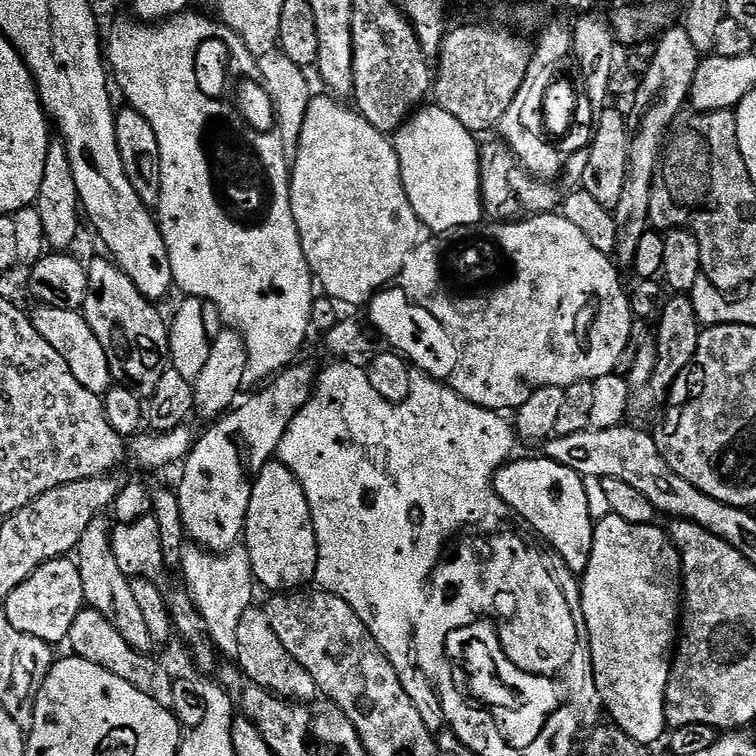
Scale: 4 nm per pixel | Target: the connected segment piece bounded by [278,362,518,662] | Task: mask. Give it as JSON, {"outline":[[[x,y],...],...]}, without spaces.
{"outline":[[[334,362],[326,372],[319,373],[316,387],[311,399],[296,417],[290,422],[286,434],[282,438],[278,449],[279,463],[285,464],[298,479],[308,496],[308,504],[312,507],[312,521],[316,538],[320,542],[320,562],[318,565],[318,584],[321,589],[338,598],[345,600],[350,607],[356,610],[358,618],[370,630],[370,634],[379,642],[384,653],[393,662],[401,662],[413,655],[414,652],[414,627],[412,628],[412,615],[429,603],[430,581],[437,564],[445,555],[444,543],[455,532],[468,528],[471,524],[480,524],[491,516],[496,516],[502,511],[502,505],[494,495],[494,481],[496,472],[513,459],[516,444],[518,445],[518,433],[511,423],[503,420],[499,411],[491,408],[480,408],[477,405],[464,400],[450,387],[434,378],[420,374],[412,382],[411,394],[407,400],[393,402],[387,400],[379,390],[373,386],[372,379],[367,371],[356,362]]]}

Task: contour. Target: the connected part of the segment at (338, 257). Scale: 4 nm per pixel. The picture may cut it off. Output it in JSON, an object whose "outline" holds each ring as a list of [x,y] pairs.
{"outline":[[[313,95],[310,106],[306,110],[306,122],[302,122],[302,134],[296,143],[294,163],[290,168],[292,174],[290,206],[294,210],[294,222],[298,226],[298,234],[302,238],[302,250],[306,254],[308,265],[312,267],[312,275],[318,281],[319,287],[327,295],[338,298],[342,302],[354,302],[357,306],[364,306],[377,292],[387,289],[390,285],[388,283],[391,280],[393,283],[403,268],[409,267],[414,256],[412,251],[415,250],[416,243],[420,240],[422,225],[410,198],[406,194],[406,186],[402,182],[402,170],[400,169],[400,159],[396,153],[395,143],[385,133],[379,132],[374,126],[370,126],[370,122],[366,122],[366,118],[361,116],[355,107],[349,106],[347,108],[344,105],[347,103],[341,102],[335,95],[323,95]]]}

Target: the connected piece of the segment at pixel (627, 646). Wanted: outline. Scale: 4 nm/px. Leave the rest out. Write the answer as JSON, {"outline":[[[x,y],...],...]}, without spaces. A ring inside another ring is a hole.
{"outline":[[[615,514],[601,515],[594,527],[590,562],[582,573],[584,585],[580,588],[580,604],[578,600],[578,612],[582,617],[582,628],[583,631],[584,628],[588,631],[588,652],[592,655],[592,676],[596,679],[596,692],[600,695],[605,710],[612,715],[611,723],[626,734],[630,734],[630,738],[634,738],[634,742],[642,742],[649,746],[656,746],[660,739],[663,741],[669,731],[666,716],[666,692],[670,682],[670,674],[674,667],[674,649],[677,647],[678,633],[682,628],[682,563],[680,551],[673,543],[671,535],[665,529],[663,532],[662,529],[656,527],[655,523],[635,525],[634,522],[628,522],[625,518],[620,518]]]}

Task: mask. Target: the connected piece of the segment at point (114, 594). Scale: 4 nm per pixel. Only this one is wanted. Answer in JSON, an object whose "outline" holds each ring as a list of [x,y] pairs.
{"outline":[[[97,516],[90,522],[76,549],[76,560],[82,574],[82,584],[85,603],[98,610],[117,630],[126,638],[128,644],[139,652],[151,653],[154,645],[148,634],[143,613],[134,597],[131,588],[131,579],[122,574],[118,560],[114,556],[112,546],[112,524]]]}

